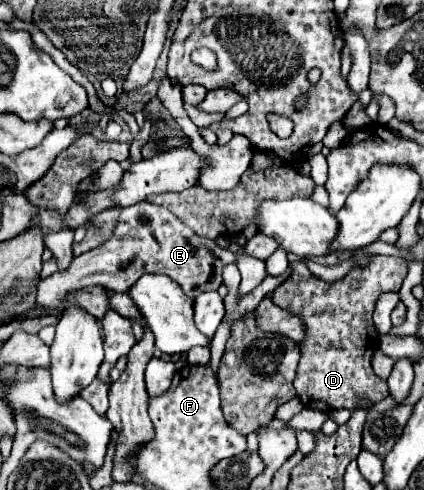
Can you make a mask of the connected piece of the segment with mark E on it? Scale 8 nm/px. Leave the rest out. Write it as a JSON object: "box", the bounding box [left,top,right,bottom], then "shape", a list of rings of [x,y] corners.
{"box":[36,201,238,309],"shape":[[[140,201],[122,209],[116,231],[104,245],[74,257],[68,269],[56,271],[40,281],[36,307],[58,309],[70,293],[90,285],[104,285],[110,291],[126,293],[140,273],[164,273],[182,285],[184,293],[194,299],[204,291],[218,289],[222,285],[224,265],[236,263],[238,257],[238,253],[218,247],[212,239],[192,233],[192,229],[184,227],[166,207]]]}

